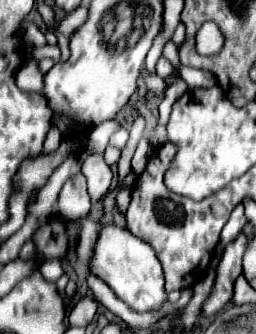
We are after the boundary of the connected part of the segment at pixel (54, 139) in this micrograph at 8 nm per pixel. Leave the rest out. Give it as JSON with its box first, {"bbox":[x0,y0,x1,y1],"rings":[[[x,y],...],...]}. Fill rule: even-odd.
{"bbox":[43,126,61,152],"rings":[[[51,126],[43,144],[44,152],[51,152],[58,147],[61,140],[61,132],[55,126]]]}

